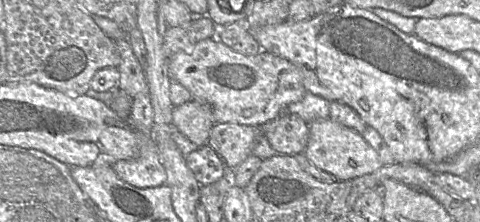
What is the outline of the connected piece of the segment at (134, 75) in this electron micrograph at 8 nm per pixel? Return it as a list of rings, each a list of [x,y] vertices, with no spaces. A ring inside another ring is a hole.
[[[127,39],[114,40],[114,42],[121,58],[117,66],[120,74],[117,87],[132,98],[138,94],[149,94],[143,67],[135,57]]]

